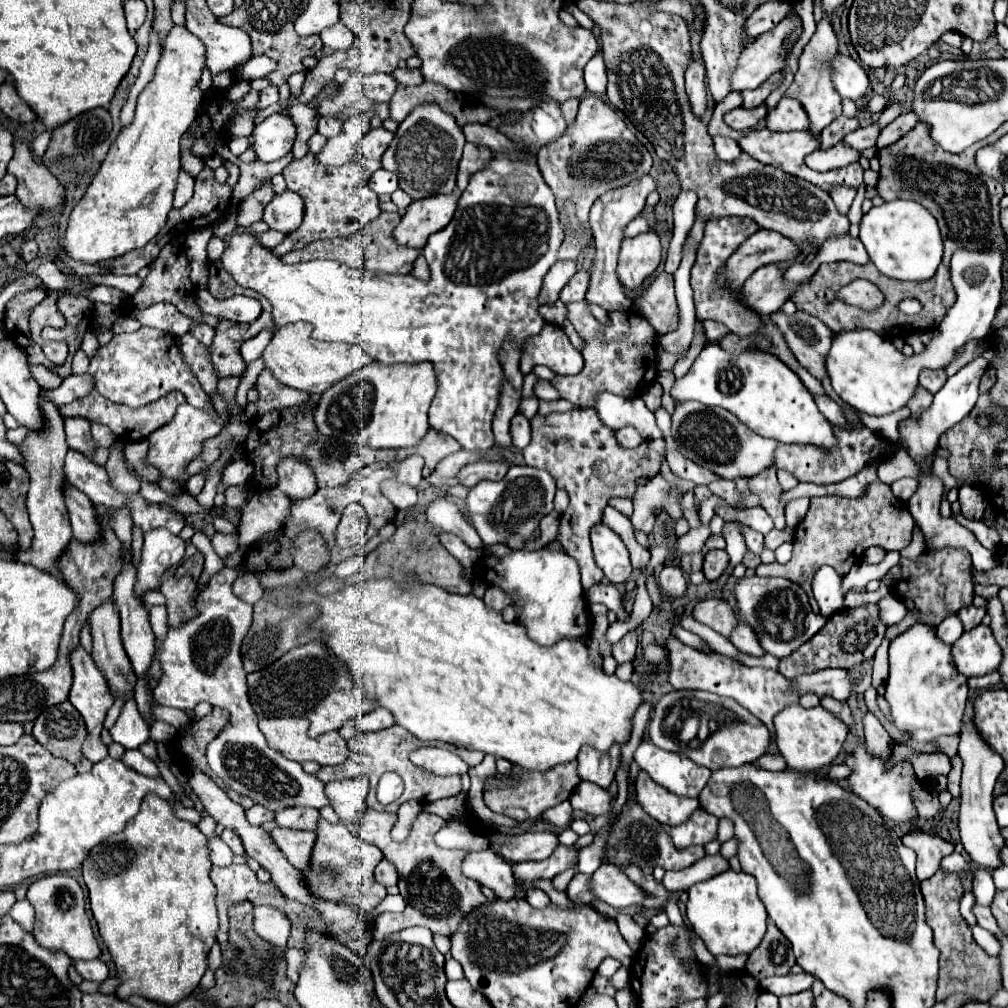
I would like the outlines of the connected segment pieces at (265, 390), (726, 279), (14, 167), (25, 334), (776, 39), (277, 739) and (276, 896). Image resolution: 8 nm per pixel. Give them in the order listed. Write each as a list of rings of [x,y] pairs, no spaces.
[[[267,368],[259,374],[259,378],[255,382],[255,388],[259,392],[259,400],[247,406],[245,414],[249,418],[263,416],[271,408],[273,410],[283,410],[283,408],[289,408],[289,406],[301,406],[309,398],[309,396],[305,396],[305,392],[297,392],[297,390],[281,384],[279,380],[275,380],[273,374]]]
[[[761,228],[735,250],[735,254],[719,274],[719,284],[739,288],[759,266],[797,260],[801,254],[803,250],[793,244],[793,240],[781,236],[779,232]]]
[[[15,140],[15,156],[11,158],[7,172],[17,178],[17,196],[21,204],[41,208],[43,212],[53,212],[61,206],[63,186],[61,182],[41,164],[33,160],[31,148],[23,140]]]
[[[35,288],[29,292],[21,292],[17,296],[13,296],[7,304],[5,310],[5,332],[11,340],[15,340],[17,344],[21,344],[25,348],[25,352],[29,354],[29,364],[43,364],[43,358],[35,352],[35,346],[29,346],[29,314],[35,308],[37,302],[41,302],[45,296],[43,288]]]
[[[791,14],[781,20],[777,28],[757,36],[755,42],[741,54],[731,88],[741,92],[753,90],[759,88],[775,72],[781,72],[789,56],[789,50],[785,50],[785,40],[797,26],[801,26],[801,18],[797,14]]]
[[[263,718],[259,720],[259,730],[265,734],[267,744],[281,752],[285,758],[295,760],[295,762],[305,762],[305,760],[313,760],[319,762],[321,766],[325,764],[343,764],[345,758],[349,756],[349,746],[347,740],[343,736],[339,736],[339,732],[327,732],[321,734],[317,738],[309,738],[307,730],[309,730],[309,720],[305,718]]]
[[[229,864],[225,868],[219,868],[219,866],[213,866],[211,868],[211,880],[217,888],[217,910],[219,910],[219,920],[221,920],[221,926],[219,926],[219,934],[217,934],[217,940],[221,944],[221,954],[223,954],[223,960],[231,960],[235,958],[235,948],[229,944],[227,940],[227,908],[239,900],[249,900],[251,904],[267,904],[267,906],[273,906],[273,908],[279,908],[281,912],[285,912],[285,916],[289,916],[289,920],[293,920],[293,928],[291,928],[291,936],[289,936],[289,948],[301,948],[303,946],[303,928],[297,926],[295,922],[295,914],[299,914],[301,918],[307,920],[307,924],[311,924],[313,928],[321,930],[321,932],[327,932],[325,928],[325,922],[321,920],[321,916],[317,916],[317,912],[313,912],[313,908],[305,908],[305,904],[297,904],[295,900],[289,900],[285,898],[277,888],[275,884],[261,884],[255,876],[255,872],[251,872],[245,864]]]

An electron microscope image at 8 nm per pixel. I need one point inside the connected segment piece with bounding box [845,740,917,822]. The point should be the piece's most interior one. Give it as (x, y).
(890, 792)

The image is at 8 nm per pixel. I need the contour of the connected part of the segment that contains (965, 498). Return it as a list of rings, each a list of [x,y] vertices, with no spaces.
[[[961,486],[959,488],[959,504],[961,504],[961,514],[969,520],[981,520],[983,510],[987,506],[987,500],[983,494],[973,488],[973,486]]]

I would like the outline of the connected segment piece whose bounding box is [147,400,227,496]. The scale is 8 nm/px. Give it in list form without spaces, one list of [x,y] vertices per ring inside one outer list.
[[[209,400],[209,404],[207,404],[205,408],[193,408],[191,404],[183,402],[183,404],[177,408],[173,420],[167,422],[165,426],[157,428],[157,430],[149,436],[149,444],[151,444],[151,446],[149,446],[149,456],[147,456],[147,460],[149,460],[149,464],[155,464],[155,466],[161,470],[161,476],[163,476],[163,478],[161,478],[159,486],[161,486],[165,492],[169,492],[169,494],[173,494],[173,496],[175,496],[175,494],[181,494],[181,488],[179,488],[177,480],[185,478],[185,466],[187,466],[193,458],[197,458],[197,456],[201,454],[203,442],[209,440],[209,438],[215,438],[215,436],[223,430],[225,424],[227,424],[227,418],[217,414],[217,410],[215,410],[215,406],[213,406],[211,400]]]

